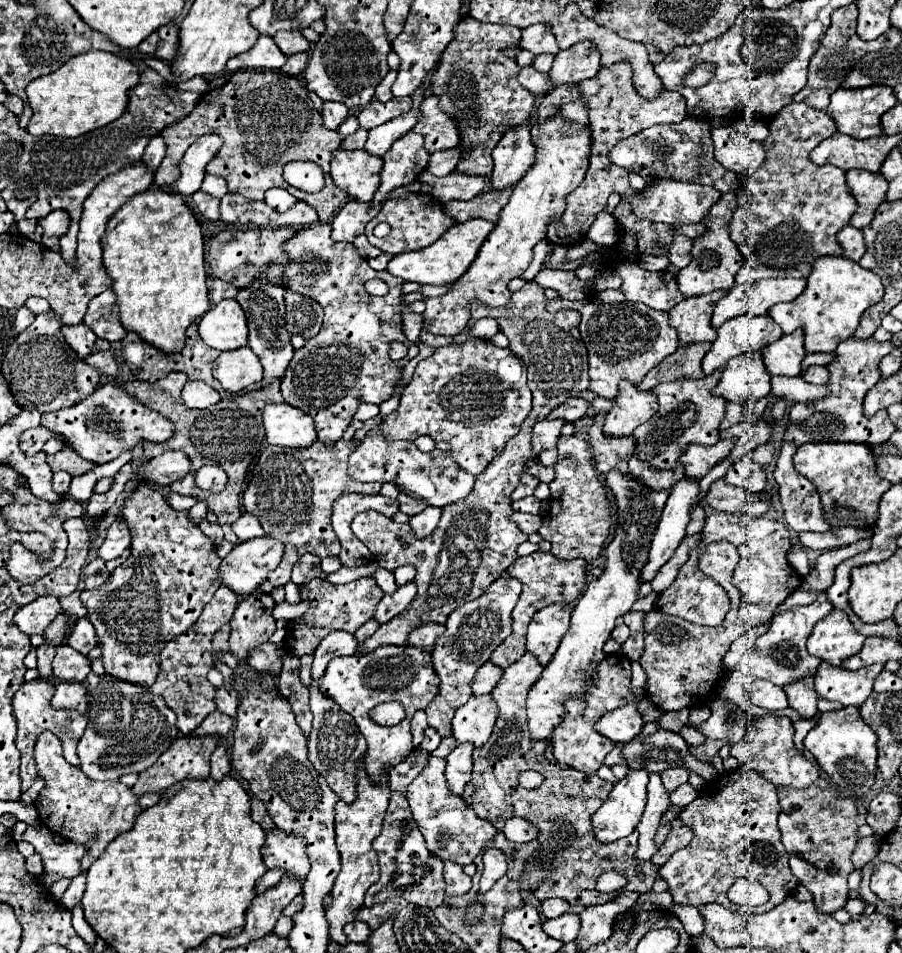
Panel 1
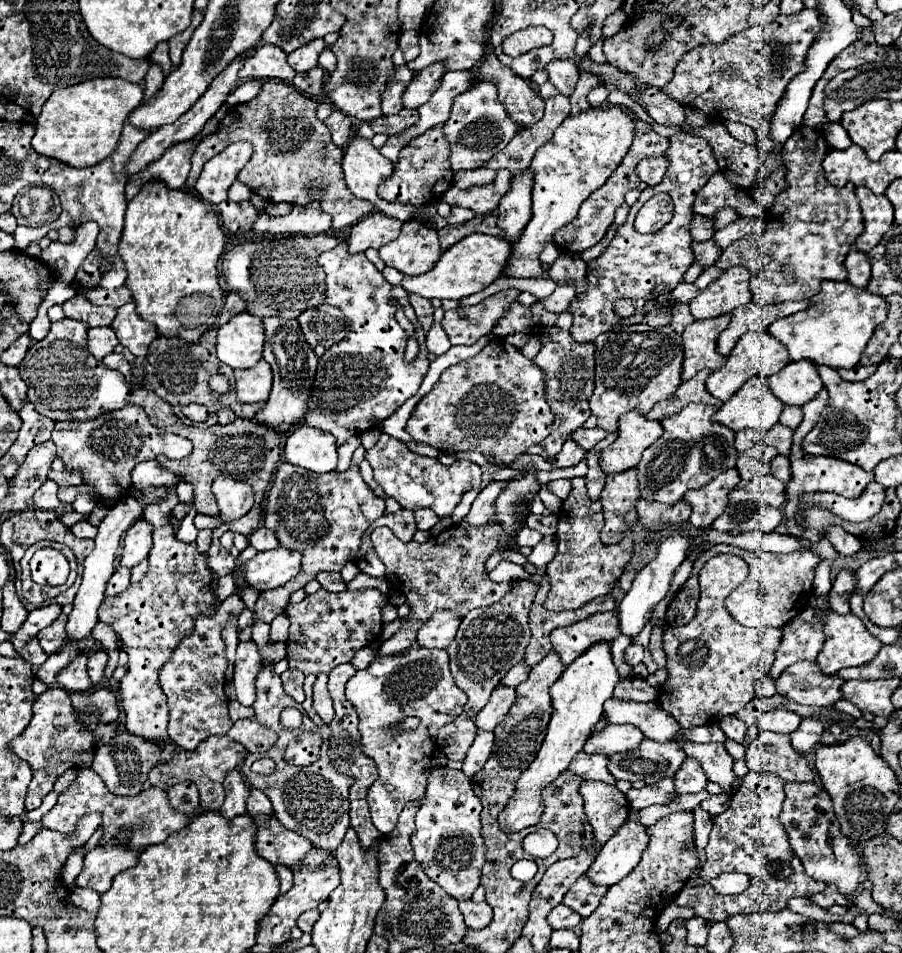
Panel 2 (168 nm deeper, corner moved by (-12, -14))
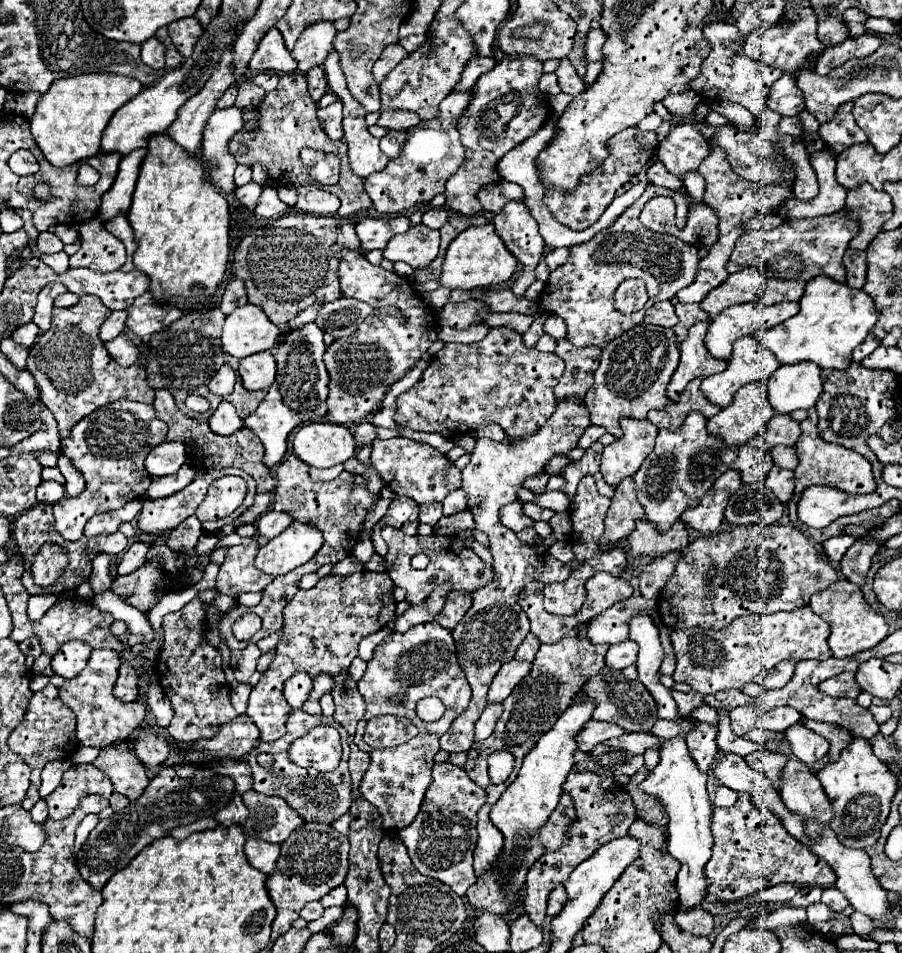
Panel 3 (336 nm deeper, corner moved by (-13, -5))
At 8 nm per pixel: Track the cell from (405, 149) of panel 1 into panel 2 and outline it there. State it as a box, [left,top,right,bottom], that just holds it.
[378,126,454,204]

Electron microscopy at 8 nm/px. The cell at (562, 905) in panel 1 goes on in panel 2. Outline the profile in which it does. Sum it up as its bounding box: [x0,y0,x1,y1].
[548,904,582,930]

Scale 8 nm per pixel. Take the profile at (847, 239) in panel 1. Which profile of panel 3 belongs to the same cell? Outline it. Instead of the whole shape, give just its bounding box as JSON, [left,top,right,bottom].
[843,249,867,289]

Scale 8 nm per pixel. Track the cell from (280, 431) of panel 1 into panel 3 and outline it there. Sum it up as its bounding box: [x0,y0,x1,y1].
[293,423,355,467]

